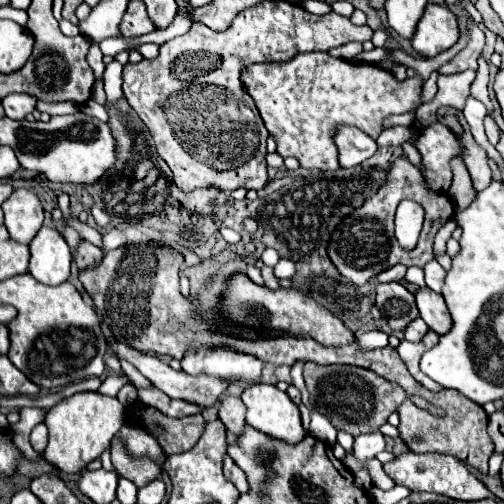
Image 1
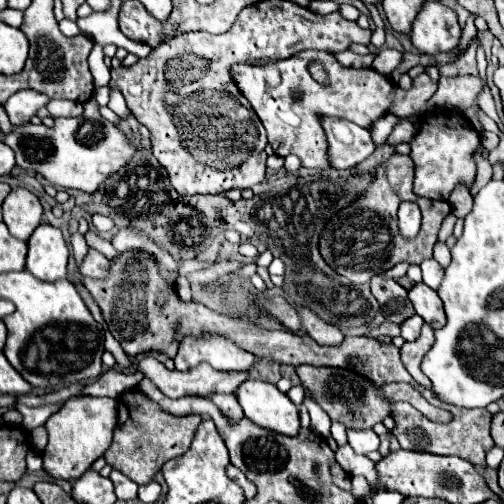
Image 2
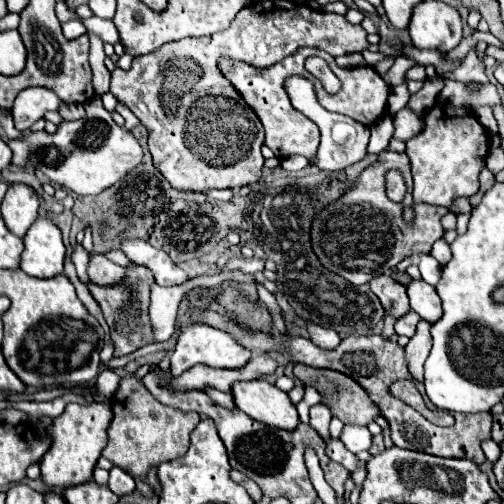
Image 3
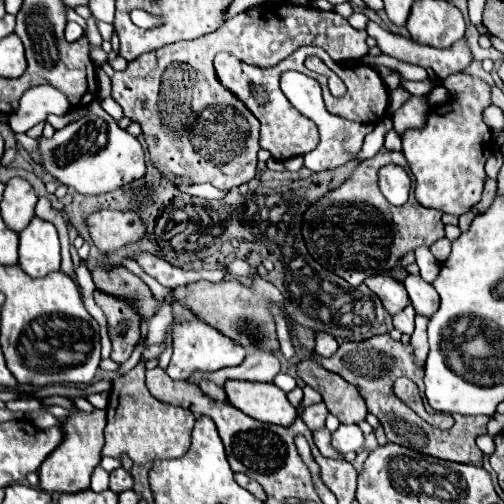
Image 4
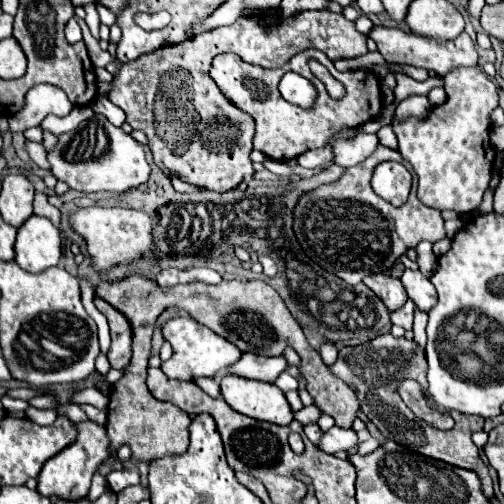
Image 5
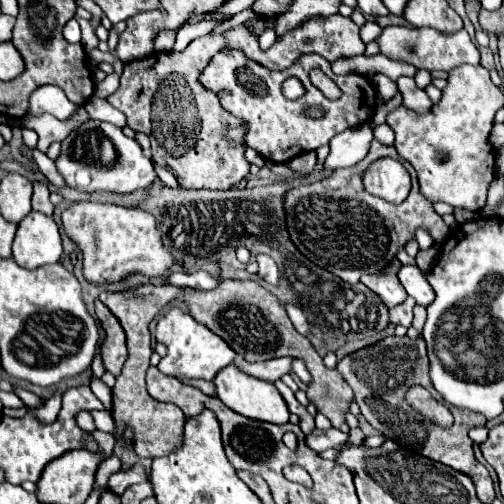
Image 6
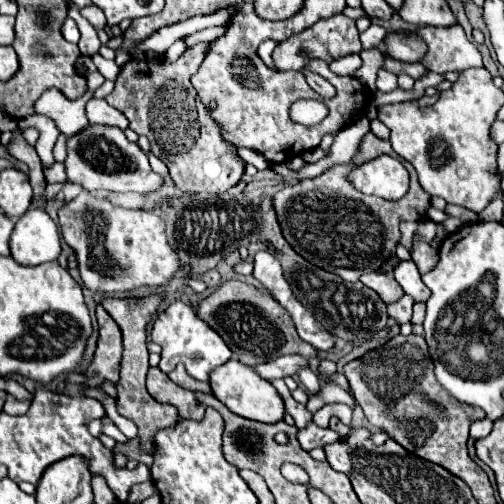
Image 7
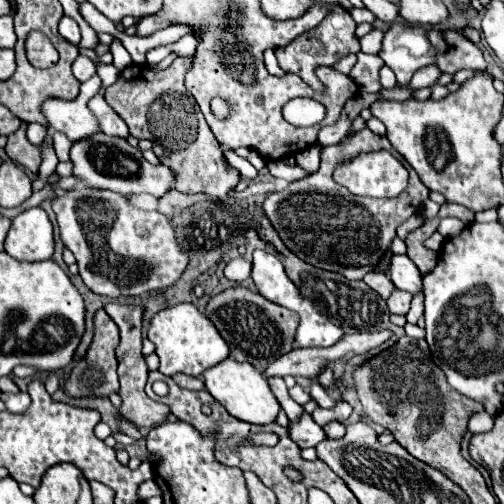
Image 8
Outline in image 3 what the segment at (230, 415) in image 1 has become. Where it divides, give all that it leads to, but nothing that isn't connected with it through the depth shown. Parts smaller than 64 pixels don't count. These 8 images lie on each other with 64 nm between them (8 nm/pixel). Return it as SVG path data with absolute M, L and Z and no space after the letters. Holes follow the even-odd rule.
M206 388L204 390L216 404L220 404L220 406L224 406L224 408L234 408L236 404L234 404L234 400L232 400L232 394L228 394L228 392L220 392L220 390L216 390L216 388Z

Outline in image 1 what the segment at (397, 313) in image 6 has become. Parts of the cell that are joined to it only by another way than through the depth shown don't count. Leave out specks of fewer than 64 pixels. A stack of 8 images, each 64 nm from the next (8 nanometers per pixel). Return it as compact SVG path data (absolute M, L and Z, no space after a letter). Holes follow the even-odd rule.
M416 318L416 320L412 320L412 322L404 328L404 340L408 340L408 342L420 342L422 336L424 336L424 332L428 332L426 322L424 322L422 318Z

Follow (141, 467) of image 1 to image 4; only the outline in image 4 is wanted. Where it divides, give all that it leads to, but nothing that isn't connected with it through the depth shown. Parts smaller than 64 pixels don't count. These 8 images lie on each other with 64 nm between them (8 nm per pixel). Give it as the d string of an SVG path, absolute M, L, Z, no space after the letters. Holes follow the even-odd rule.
M140 360L138 366L134 366L128 374L116 378L112 384L110 402L106 408L106 446L102 454L120 458L120 454L126 452L134 464L148 464L158 458L180 458L190 448L190 432L196 422L194 414L156 400L144 384L144 366L146 362Z

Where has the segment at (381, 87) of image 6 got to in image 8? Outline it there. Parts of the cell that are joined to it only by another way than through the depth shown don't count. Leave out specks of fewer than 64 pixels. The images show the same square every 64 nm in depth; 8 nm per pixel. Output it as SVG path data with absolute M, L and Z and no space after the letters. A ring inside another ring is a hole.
M382 66L379 71L380 82L383 89L392 89L396 86L396 76L388 66Z

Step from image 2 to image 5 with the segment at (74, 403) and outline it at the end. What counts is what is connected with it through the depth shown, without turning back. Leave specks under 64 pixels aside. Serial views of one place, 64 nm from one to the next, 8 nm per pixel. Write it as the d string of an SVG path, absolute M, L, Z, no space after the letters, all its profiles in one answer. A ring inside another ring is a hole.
M92 420L78 424L78 438L76 444L68 446L68 450L58 452L52 460L48 460L38 476L38 492L46 498L60 498L60 500L82 500L88 496L90 482L98 466L108 460L110 456L110 440L102 426L94 424Z

